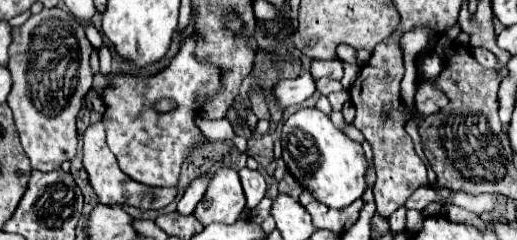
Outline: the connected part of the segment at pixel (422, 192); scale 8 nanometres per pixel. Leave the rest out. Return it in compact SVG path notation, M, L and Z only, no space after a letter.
M418 187L412 195L410 195L410 199L406 201L406 209L418 209L418 211L422 211L428 203L432 203L432 199L436 199L436 201L440 201L440 203L444 203L430 187Z

